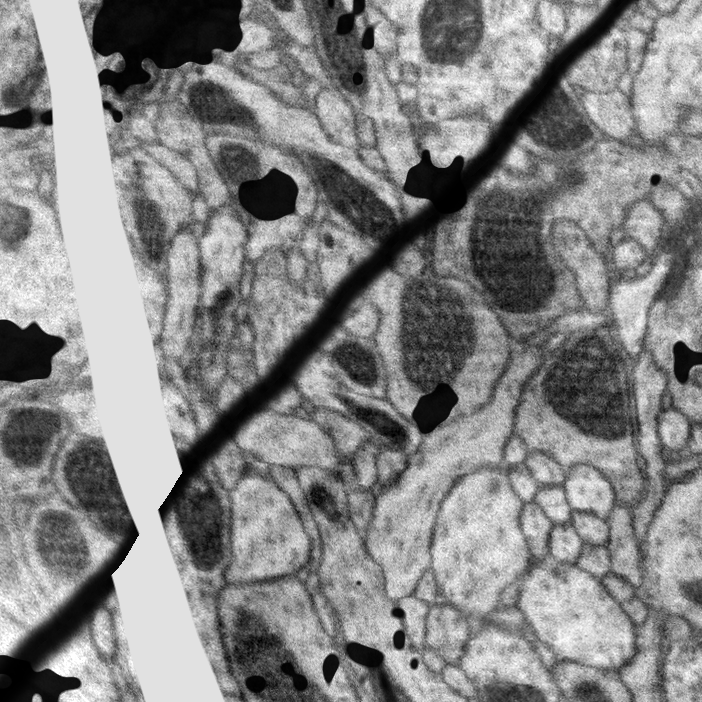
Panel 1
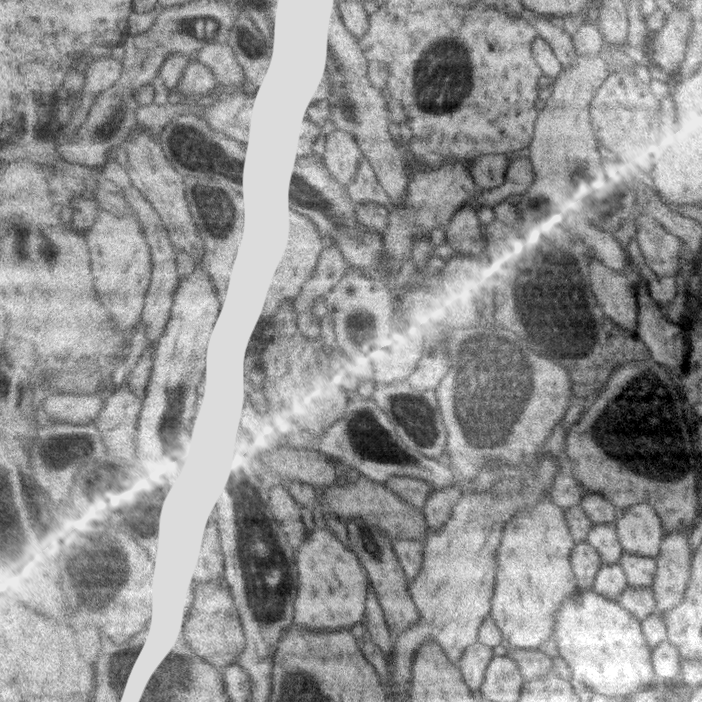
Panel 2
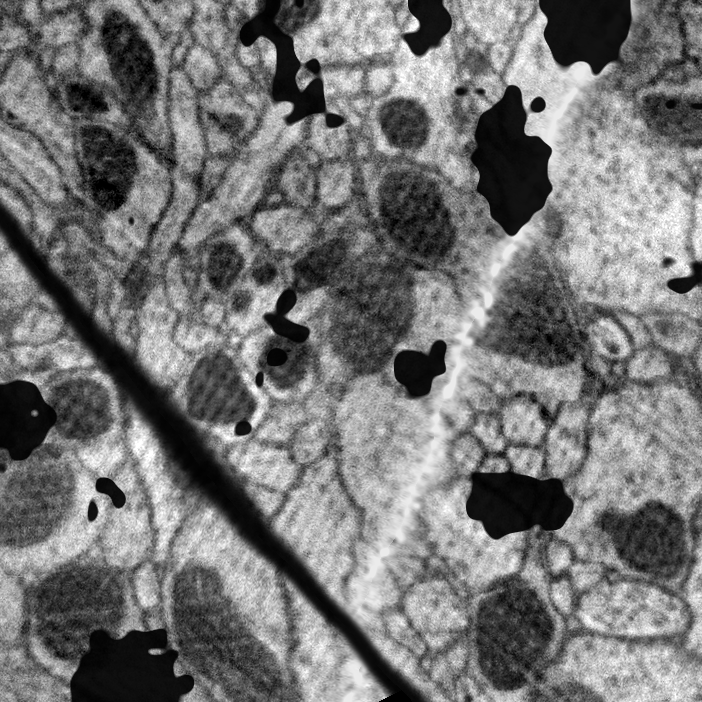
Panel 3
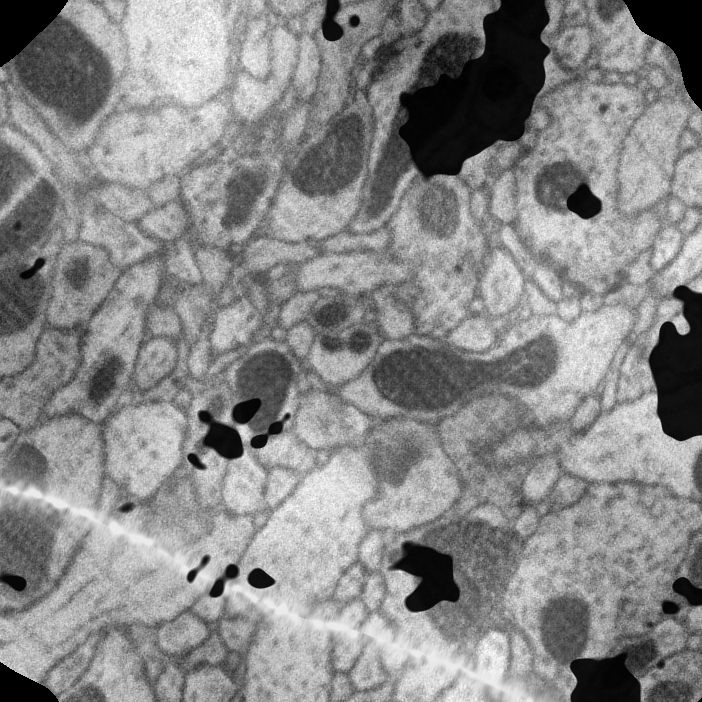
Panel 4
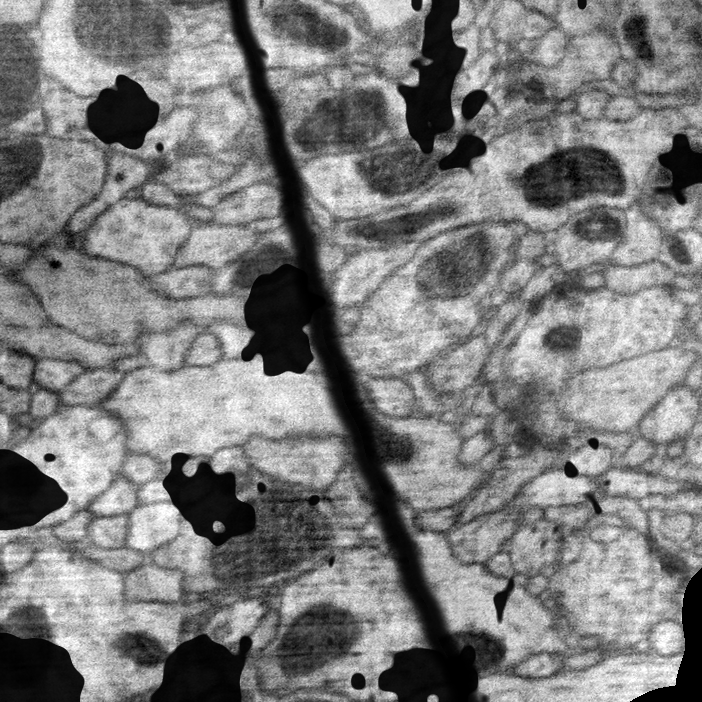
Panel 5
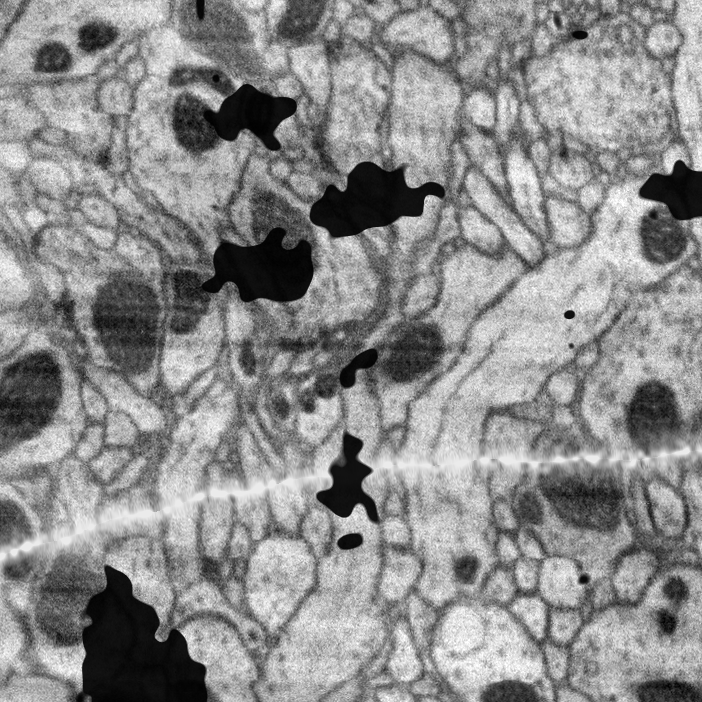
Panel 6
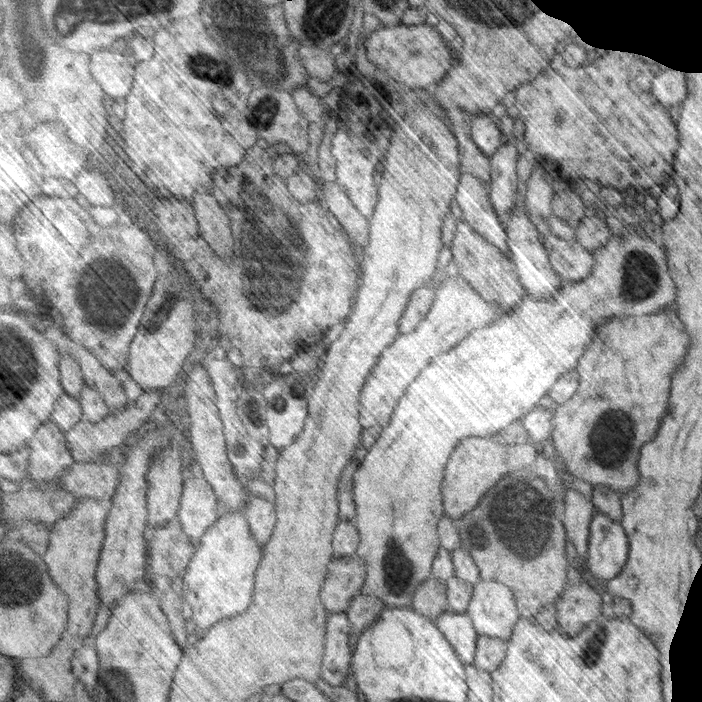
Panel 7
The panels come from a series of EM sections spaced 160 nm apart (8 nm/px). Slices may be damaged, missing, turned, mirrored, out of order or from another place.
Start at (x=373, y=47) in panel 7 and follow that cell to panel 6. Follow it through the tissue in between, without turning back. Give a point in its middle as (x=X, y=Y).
(x=423, y=30)

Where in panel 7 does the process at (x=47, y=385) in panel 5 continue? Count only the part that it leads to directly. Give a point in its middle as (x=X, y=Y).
(x=338, y=660)

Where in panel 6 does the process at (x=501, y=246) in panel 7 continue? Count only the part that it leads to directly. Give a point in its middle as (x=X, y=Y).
(x=483, y=196)

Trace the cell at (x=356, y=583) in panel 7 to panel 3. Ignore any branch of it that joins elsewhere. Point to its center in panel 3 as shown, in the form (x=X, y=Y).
(x=269, y=466)

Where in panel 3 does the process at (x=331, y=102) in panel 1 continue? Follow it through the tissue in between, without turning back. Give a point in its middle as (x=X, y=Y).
(x=199, y=61)

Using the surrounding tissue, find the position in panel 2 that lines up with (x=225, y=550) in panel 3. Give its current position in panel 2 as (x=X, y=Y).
(x=319, y=653)

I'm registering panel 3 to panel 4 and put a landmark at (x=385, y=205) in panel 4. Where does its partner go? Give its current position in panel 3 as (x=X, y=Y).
(x=181, y=165)

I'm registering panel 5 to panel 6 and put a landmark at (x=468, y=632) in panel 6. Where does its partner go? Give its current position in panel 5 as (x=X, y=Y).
(x=99, y=434)

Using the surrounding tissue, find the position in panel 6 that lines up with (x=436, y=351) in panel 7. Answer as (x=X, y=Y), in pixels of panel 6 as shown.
(x=460, y=335)

